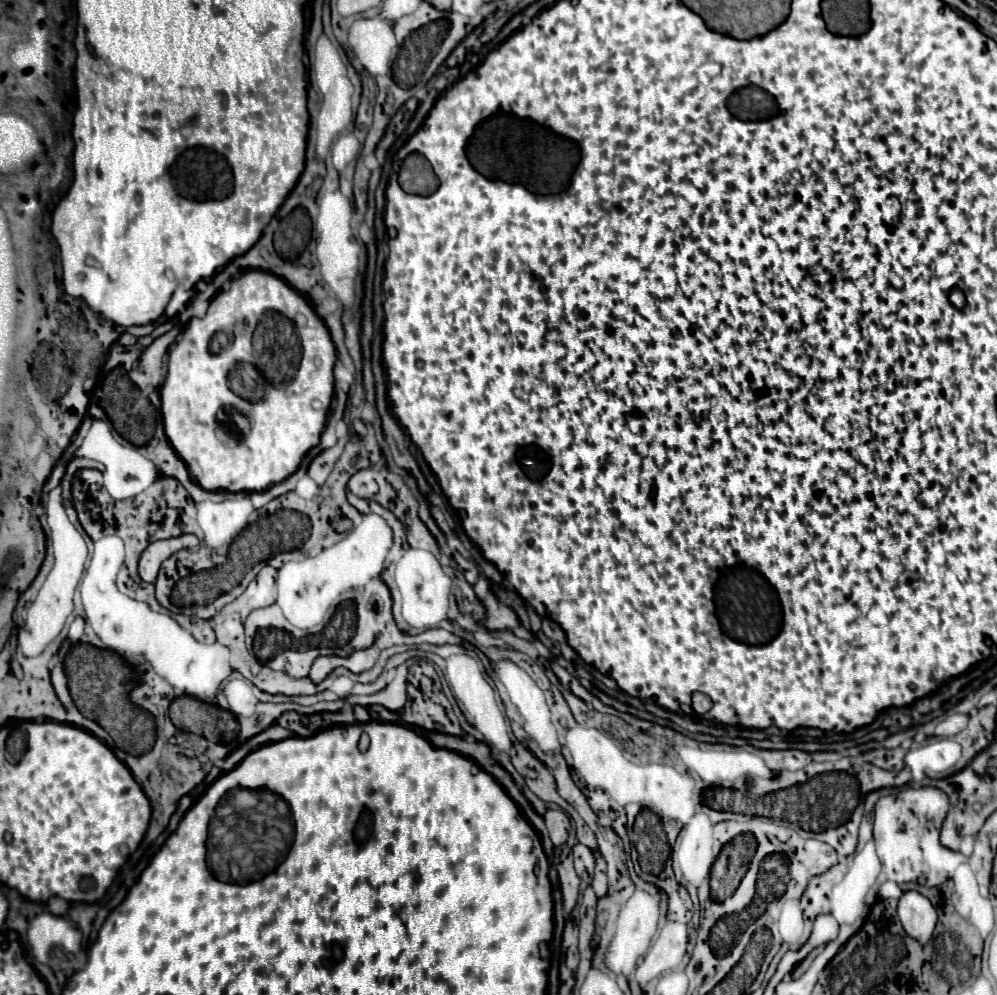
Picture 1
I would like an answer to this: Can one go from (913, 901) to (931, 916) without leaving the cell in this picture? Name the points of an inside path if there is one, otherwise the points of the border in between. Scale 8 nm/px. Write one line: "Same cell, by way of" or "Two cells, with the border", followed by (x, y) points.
Same cell, by way of (922, 908)

